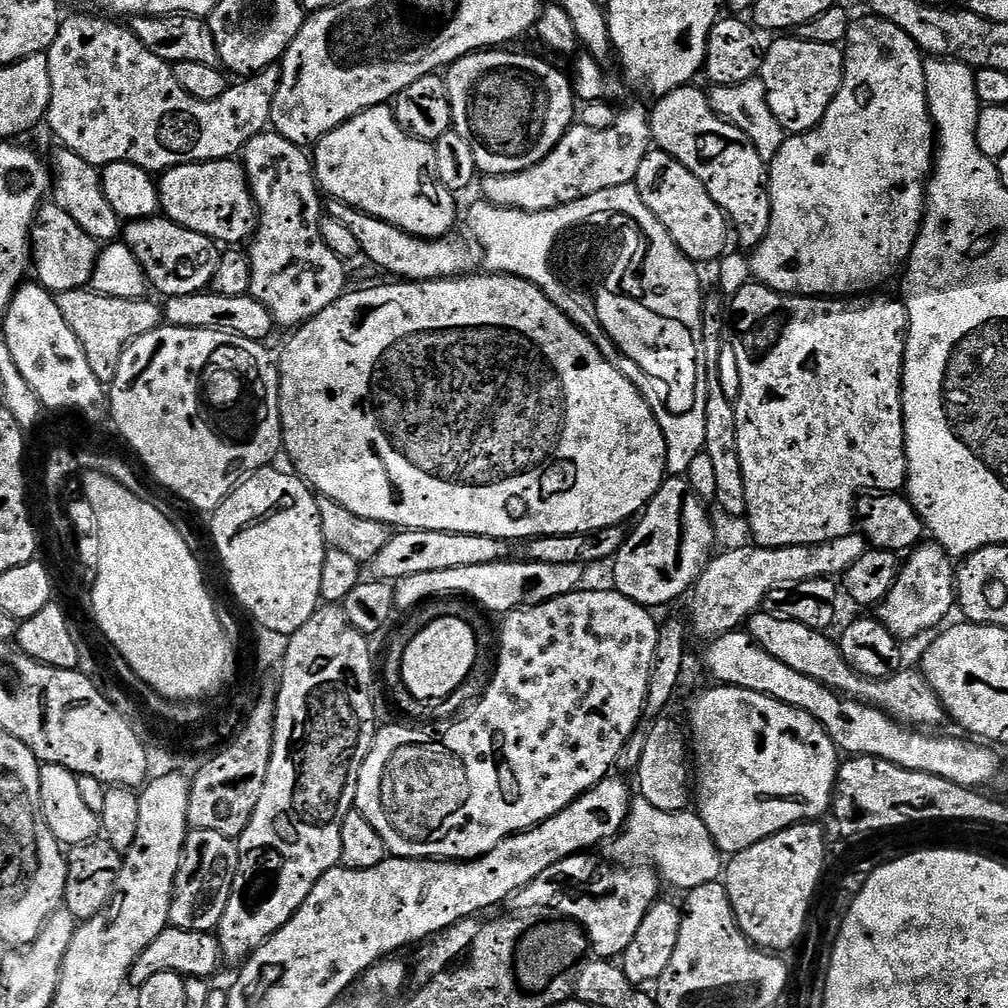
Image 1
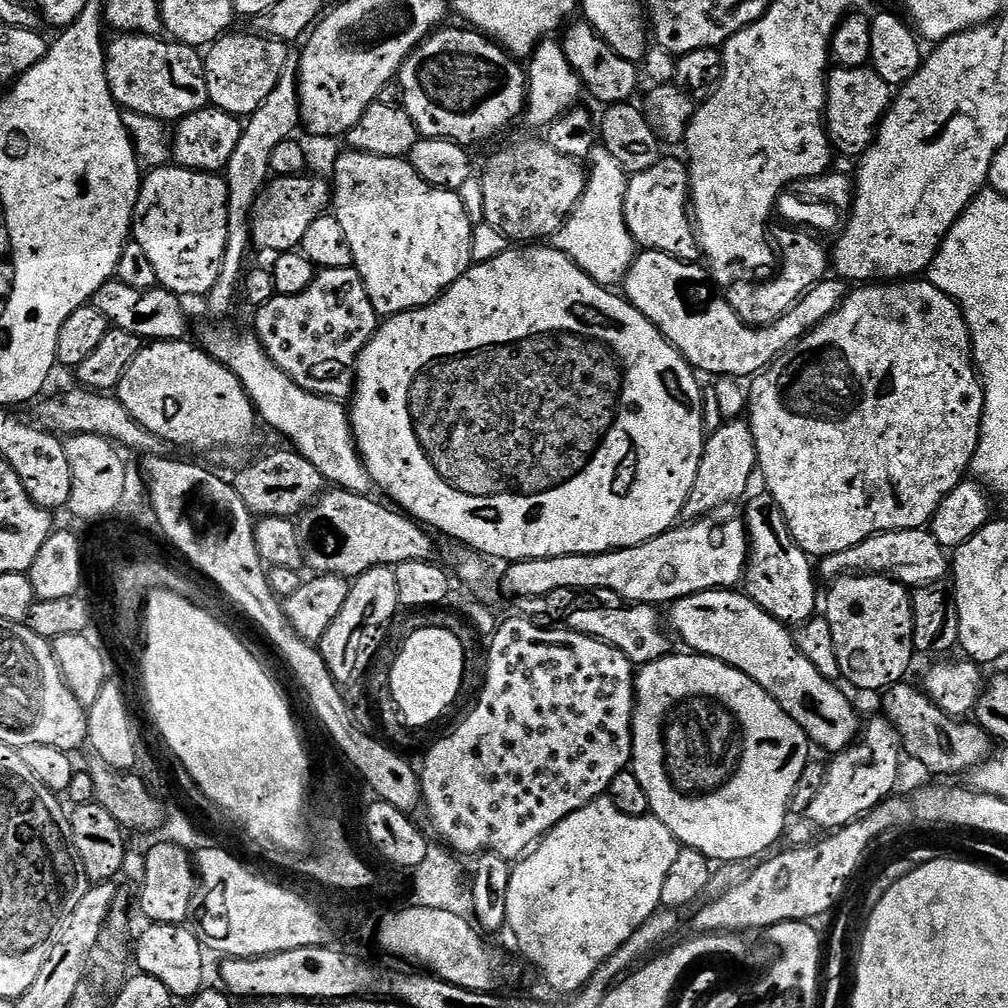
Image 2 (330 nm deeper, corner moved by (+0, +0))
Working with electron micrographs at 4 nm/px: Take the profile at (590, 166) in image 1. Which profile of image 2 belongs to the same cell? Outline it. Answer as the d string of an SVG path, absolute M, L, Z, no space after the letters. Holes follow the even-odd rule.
M547 139L520 140L501 152L496 152L488 160L484 173L478 176L482 186L484 203L484 223L494 226L508 242L544 242L555 237L556 232L568 221L568 215L578 206L582 194L588 185L588 172L579 160L566 154L558 154Z

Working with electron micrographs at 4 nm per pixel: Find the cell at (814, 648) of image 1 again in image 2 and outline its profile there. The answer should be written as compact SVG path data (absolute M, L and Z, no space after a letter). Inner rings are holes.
M908 683L893 684L887 689L885 696L888 697L884 700L885 710L883 709L886 719L898 730L903 751L907 755L909 752L922 767L929 768L932 772L941 772L944 776L951 772L971 773L973 768L993 755L993 741L979 723L946 714L946 710L938 707L927 692Z

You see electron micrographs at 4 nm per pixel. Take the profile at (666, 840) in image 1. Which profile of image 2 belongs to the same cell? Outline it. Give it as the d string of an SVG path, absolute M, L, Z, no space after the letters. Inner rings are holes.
M611 798L592 800L582 810L558 822L558 826L549 830L543 840L511 869L512 877L506 893L506 928L507 931L512 931L521 954L525 956L523 959L529 965L532 963L544 975L545 982L554 991L579 993L580 989L588 983L589 978L598 970L598 966L602 966L602 962L606 962L606 958L610 958L610 954L614 954L614 950L618 950L618 946L622 946L622 942L626 942L626 938L630 938L630 934L634 934L634 930L642 926L642 922L646 922L646 918L653 916L656 909L661 907L662 882L666 882L666 874L670 871L670 866L674 866L674 858L678 858L681 847L680 841L674 838L674 834L670 834L670 830L666 830L666 826L657 816L647 814L631 817L630 814L620 812Z

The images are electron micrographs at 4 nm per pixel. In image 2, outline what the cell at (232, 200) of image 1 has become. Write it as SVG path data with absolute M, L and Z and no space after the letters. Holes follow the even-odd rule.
M308 174L299 176L282 176L273 179L257 197L251 215L251 243L264 252L279 254L291 252L300 248L306 230L310 230L310 222L325 215L324 208L333 203L334 192L320 176L308 177Z

